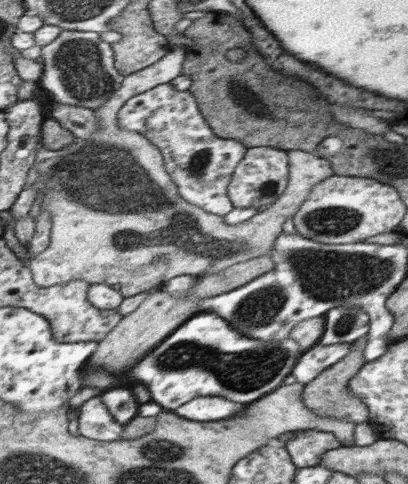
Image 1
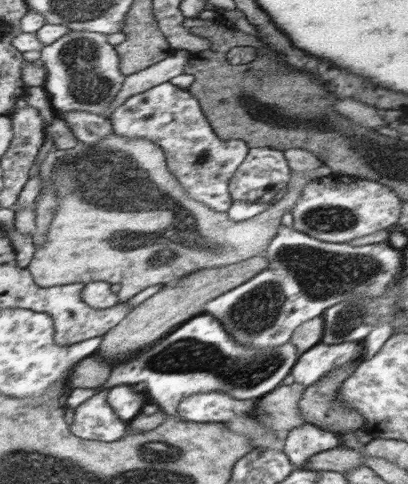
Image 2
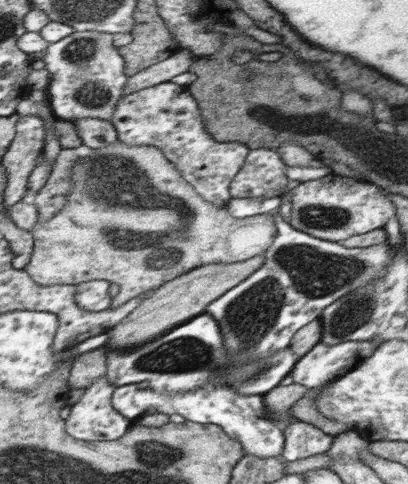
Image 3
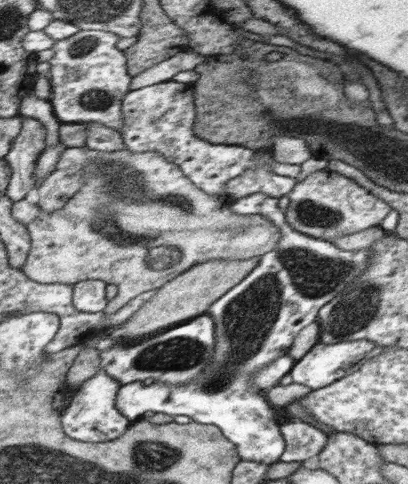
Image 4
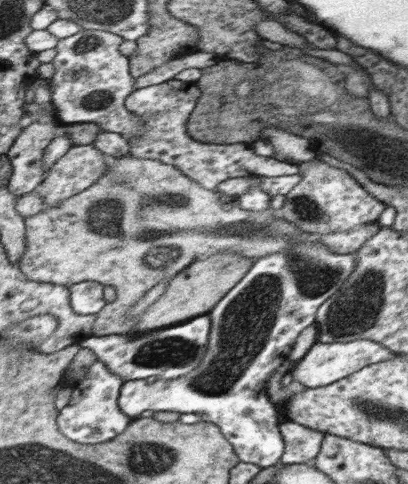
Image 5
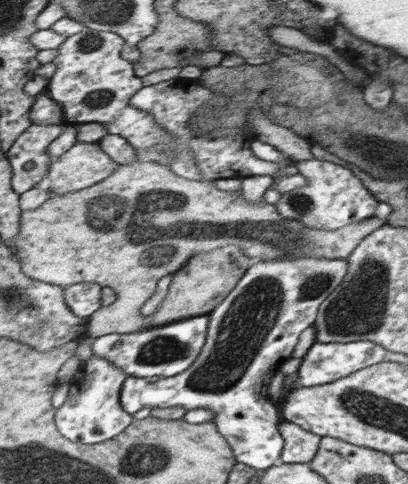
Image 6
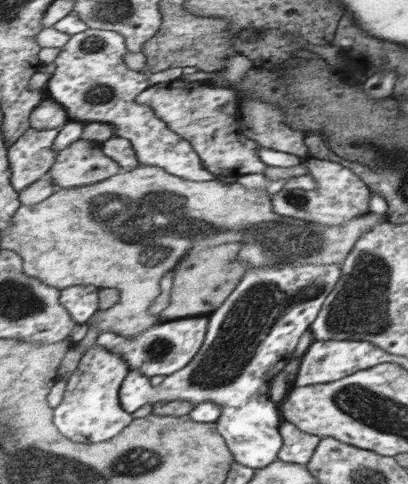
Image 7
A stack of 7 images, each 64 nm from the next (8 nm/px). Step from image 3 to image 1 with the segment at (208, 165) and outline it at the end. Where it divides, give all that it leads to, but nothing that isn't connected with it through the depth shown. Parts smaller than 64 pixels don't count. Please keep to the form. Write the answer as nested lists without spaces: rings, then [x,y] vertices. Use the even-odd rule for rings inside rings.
[[[159,84],[143,94],[129,98],[119,112],[115,122],[125,132],[137,132],[149,140],[157,150],[161,150],[165,160],[165,170],[177,186],[183,200],[199,206],[207,214],[227,216],[233,208],[229,198],[229,186],[235,176],[235,168],[247,156],[247,148],[235,140],[223,140],[215,136],[215,128],[207,124],[195,92],[179,92],[175,84]]]

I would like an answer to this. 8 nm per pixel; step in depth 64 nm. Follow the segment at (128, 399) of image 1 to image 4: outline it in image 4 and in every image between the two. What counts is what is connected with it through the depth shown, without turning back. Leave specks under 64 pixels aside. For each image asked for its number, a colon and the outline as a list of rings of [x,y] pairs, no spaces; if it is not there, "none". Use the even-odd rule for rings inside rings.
2: [[[133,386],[111,388],[107,394],[107,402],[113,408],[113,412],[125,422],[131,422],[137,414],[141,414],[143,406],[147,406],[147,404],[159,406],[159,402],[155,398],[151,398],[147,392],[135,392]]]
3: [[[255,196],[251,200],[233,200],[233,204],[229,206],[229,212],[235,218],[249,218],[259,214],[273,216],[277,236],[263,252],[263,264],[251,276],[247,276],[243,282],[239,282],[207,306],[207,314],[219,320],[219,332],[225,346],[225,366],[219,366],[205,384],[187,392],[153,392],[151,388],[137,388],[137,384],[115,388],[111,396],[111,406],[123,418],[133,422],[147,410],[155,410],[155,414],[183,416],[185,422],[221,426],[229,438],[241,444],[243,456],[255,456],[263,460],[275,458],[283,452],[283,430],[275,428],[273,422],[267,420],[269,412],[263,404],[263,396],[239,394],[227,382],[229,372],[241,368],[243,364],[267,360],[283,348],[289,348],[295,332],[305,328],[313,320],[319,320],[321,312],[329,304],[353,294],[375,276],[381,276],[383,268],[389,262],[389,248],[385,244],[371,248],[345,248],[339,242],[313,238],[283,222],[283,218],[279,216],[279,204],[281,198]]]
4: [[[253,192],[251,196],[237,198],[231,204],[235,214],[259,214],[269,218],[281,230],[279,248],[257,258],[257,266],[219,300],[209,306],[209,316],[215,316],[215,350],[209,364],[189,382],[143,386],[143,382],[123,384],[117,390],[115,408],[127,420],[135,422],[145,412],[167,416],[189,416],[199,424],[217,426],[223,436],[233,442],[243,462],[277,464],[285,452],[285,438],[275,420],[275,408],[265,400],[263,390],[255,386],[255,376],[275,364],[281,356],[289,354],[295,336],[311,326],[323,304],[331,302],[343,292],[347,284],[357,280],[367,268],[369,250],[345,252],[335,244],[287,226],[283,212],[275,206],[275,198]]]

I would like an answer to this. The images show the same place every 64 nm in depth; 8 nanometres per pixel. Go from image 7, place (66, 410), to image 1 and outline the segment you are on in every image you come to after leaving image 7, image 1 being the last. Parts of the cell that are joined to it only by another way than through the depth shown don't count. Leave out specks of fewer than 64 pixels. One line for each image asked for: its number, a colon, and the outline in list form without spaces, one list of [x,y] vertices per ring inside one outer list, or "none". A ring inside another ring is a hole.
1: [[[101,394],[89,398],[77,408],[77,432],[89,440],[99,442],[115,442],[123,434],[123,426],[115,422],[105,404],[101,402]]]
2: [[[97,386],[99,390],[73,408],[73,422],[69,424],[69,432],[83,440],[101,440],[115,442],[123,438],[127,432],[127,422],[121,420],[107,402],[109,388]]]
3: [[[105,376],[93,380],[87,388],[81,388],[83,390],[81,398],[77,398],[77,402],[69,406],[71,412],[65,418],[65,432],[69,436],[73,436],[75,440],[85,440],[85,442],[109,442],[109,440],[117,440],[117,438],[125,436],[129,432],[129,426],[133,426],[133,422],[123,418],[111,406],[111,396],[113,396],[115,388],[117,386],[113,382],[109,382]]]
4: [[[99,366],[95,376],[91,376],[79,388],[73,390],[69,406],[63,408],[63,414],[61,414],[61,420],[59,420],[61,428],[65,428],[63,434],[67,434],[69,438],[79,440],[79,442],[93,442],[93,444],[95,442],[109,442],[109,440],[115,440],[115,438],[123,436],[123,432],[131,426],[131,420],[127,420],[115,408],[115,398],[117,398],[119,388],[121,388],[121,382],[111,378]]]
5: [[[93,362],[81,378],[75,378],[71,384],[71,400],[65,408],[57,412],[57,428],[59,432],[79,444],[101,444],[117,434],[123,434],[125,428],[131,424],[131,418],[121,412],[119,408],[119,390],[125,380],[113,374],[105,364]]]
6: [[[91,352],[87,362],[81,362],[79,370],[69,380],[67,400],[55,412],[57,432],[63,434],[67,440],[81,442],[81,444],[99,444],[121,434],[133,422],[133,418],[121,408],[121,402],[119,402],[121,384],[125,382],[125,378],[127,374],[119,366]]]

